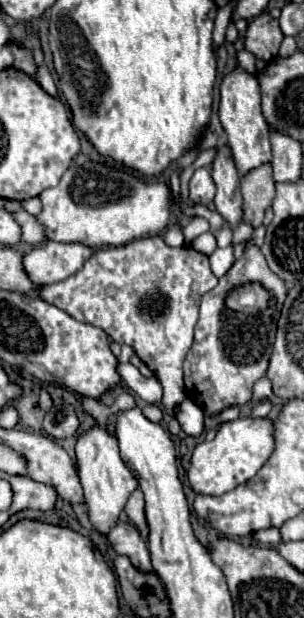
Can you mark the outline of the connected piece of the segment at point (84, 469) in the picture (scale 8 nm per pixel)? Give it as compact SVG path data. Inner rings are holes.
M102 428L88 430L80 436L80 440L76 444L76 458L78 458L78 476L80 476L80 484L84 488L90 522L106 538L108 532L116 526L118 516L124 510L126 500L128 500L130 492L138 486L138 482L132 476L132 472L126 468L126 464L122 462L120 454L118 454L116 438Z

